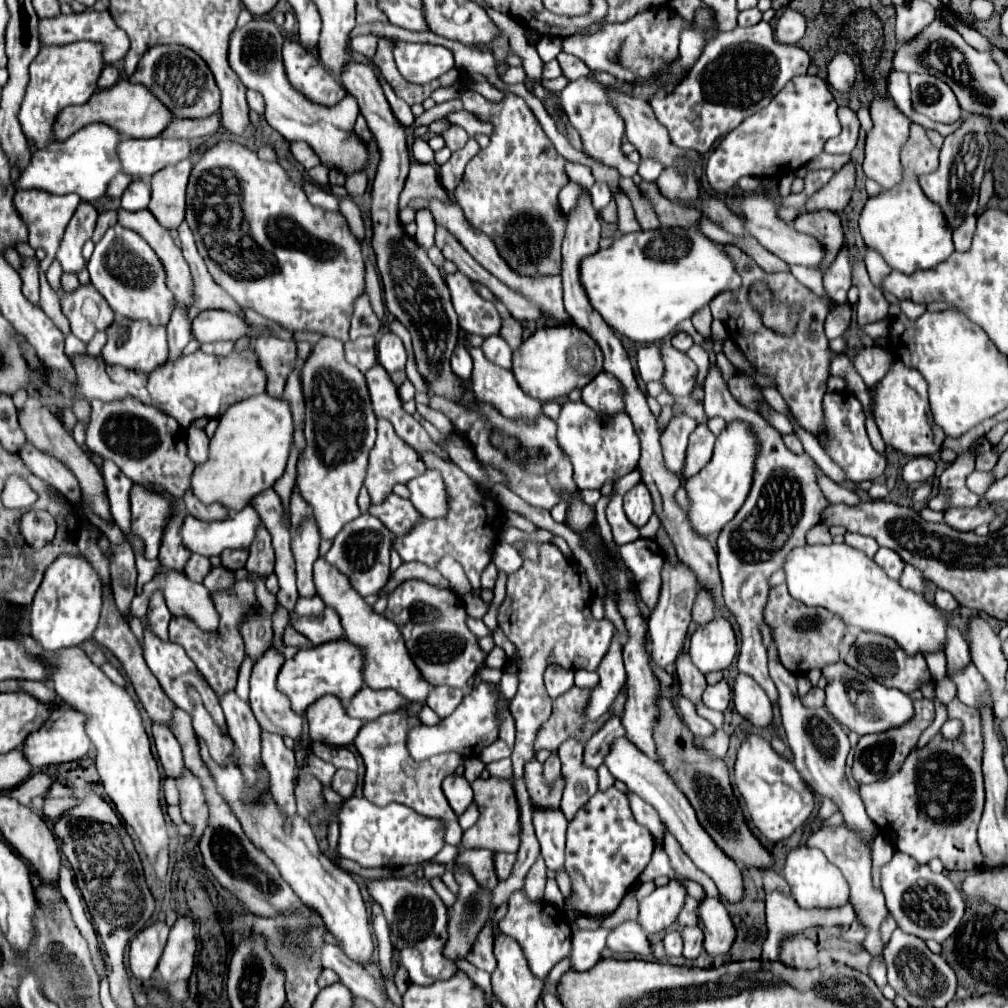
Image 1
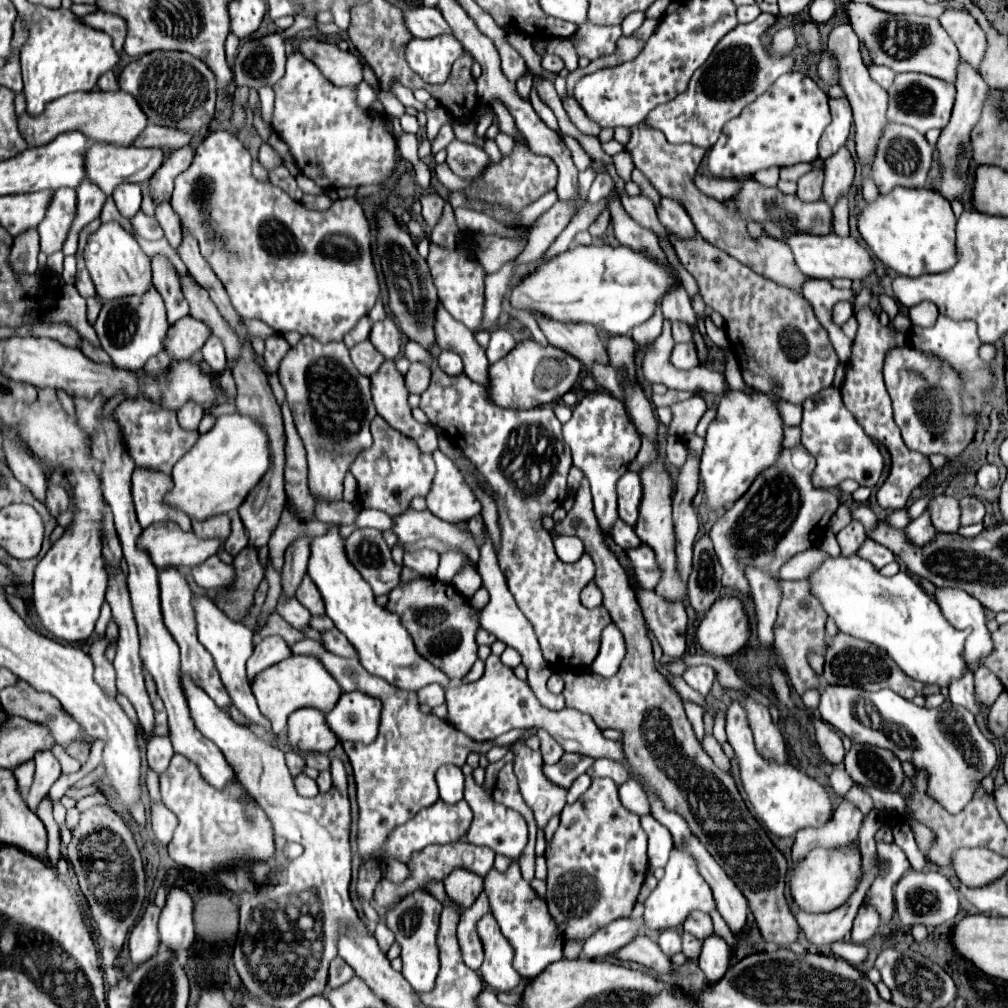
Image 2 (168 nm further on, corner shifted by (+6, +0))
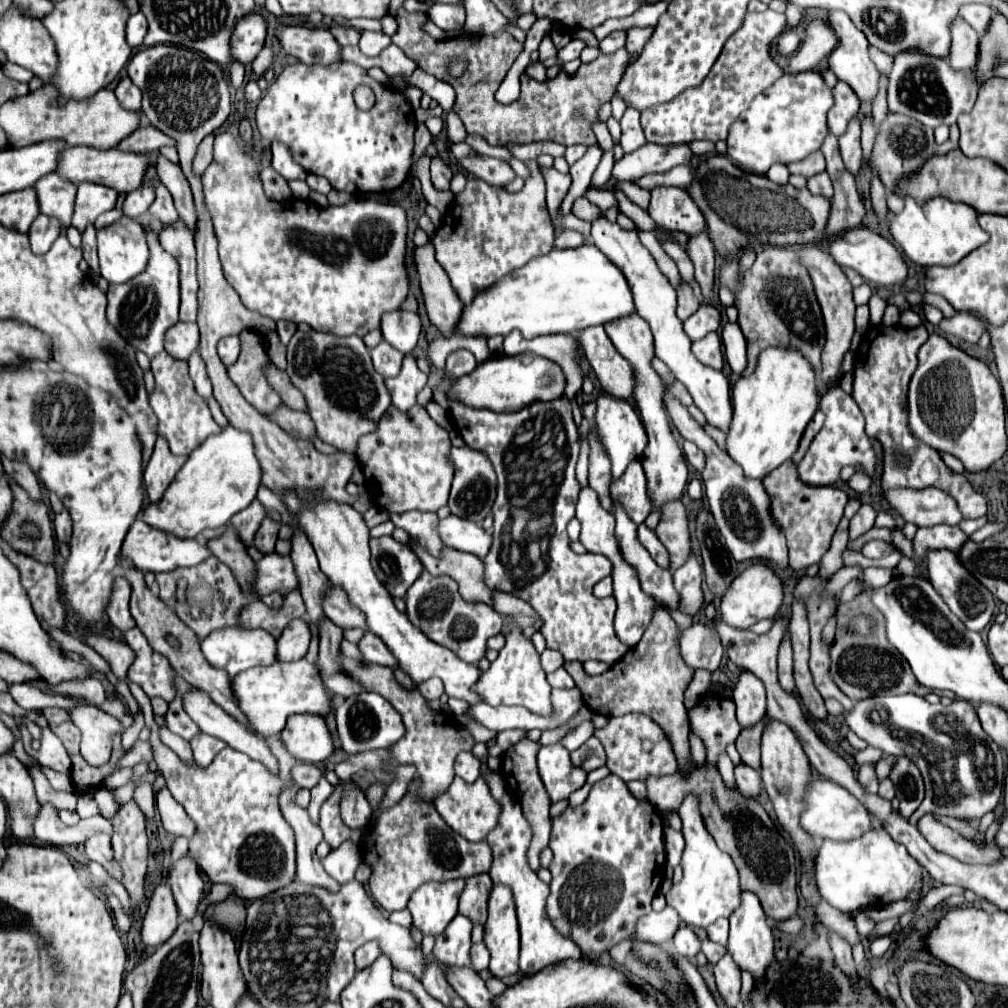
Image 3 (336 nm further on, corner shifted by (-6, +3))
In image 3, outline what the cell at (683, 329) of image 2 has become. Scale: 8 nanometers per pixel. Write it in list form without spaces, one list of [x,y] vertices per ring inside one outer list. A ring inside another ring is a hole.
[[[704,305],[690,319],[684,321],[684,331],[692,341],[696,341],[716,331],[718,325],[720,325],[720,311],[712,305]]]

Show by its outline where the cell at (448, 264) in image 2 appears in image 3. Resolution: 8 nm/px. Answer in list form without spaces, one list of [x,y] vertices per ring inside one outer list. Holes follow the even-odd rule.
[[[526,161],[526,167],[530,169],[530,177],[526,179],[524,189],[518,193],[506,193],[502,187],[490,187],[486,181],[470,179],[466,189],[460,195],[456,195],[450,211],[444,215],[440,229],[432,237],[436,249],[436,261],[448,273],[452,287],[464,305],[470,305],[478,293],[490,289],[502,277],[524,267],[532,257],[540,257],[552,249],[554,227],[550,223],[550,215],[544,201],[544,193],[546,193],[544,177],[536,161]]]

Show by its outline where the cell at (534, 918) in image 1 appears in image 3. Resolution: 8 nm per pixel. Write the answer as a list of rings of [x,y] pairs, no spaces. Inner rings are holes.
[[[482,761],[482,767],[480,767],[480,775],[486,781],[486,785],[490,787],[492,797],[502,807],[502,813],[498,817],[496,827],[486,837],[486,841],[490,843],[492,851],[494,851],[494,863],[492,863],[492,869],[488,873],[490,873],[492,881],[496,885],[510,887],[512,895],[514,895],[518,925],[520,925],[520,971],[524,971],[526,975],[534,975],[540,969],[544,969],[546,965],[552,965],[556,961],[570,959],[570,957],[580,957],[578,945],[570,937],[564,937],[562,933],[558,933],[554,929],[552,921],[548,919],[546,899],[548,899],[550,887],[544,881],[540,881],[538,875],[528,865],[526,851],[530,847],[530,841],[532,841],[534,833],[532,833],[530,821],[526,819],[526,815],[520,807],[520,801],[516,801],[516,797],[512,797],[512,789],[508,789],[508,783],[498,773],[490,771],[484,761]]]

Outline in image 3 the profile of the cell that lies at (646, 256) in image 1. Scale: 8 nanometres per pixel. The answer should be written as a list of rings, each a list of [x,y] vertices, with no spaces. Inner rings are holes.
[[[594,245],[578,249],[552,249],[544,257],[528,261],[498,285],[486,289],[464,309],[458,333],[508,335],[518,329],[526,339],[550,333],[576,333],[586,327],[606,325],[636,313],[630,285],[624,273]]]

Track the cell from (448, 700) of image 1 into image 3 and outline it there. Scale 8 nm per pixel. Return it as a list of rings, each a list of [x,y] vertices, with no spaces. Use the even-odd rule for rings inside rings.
[[[430,679],[424,685],[418,685],[418,689],[428,701],[436,701],[436,699],[440,699],[444,695],[444,685],[442,685],[440,679]]]

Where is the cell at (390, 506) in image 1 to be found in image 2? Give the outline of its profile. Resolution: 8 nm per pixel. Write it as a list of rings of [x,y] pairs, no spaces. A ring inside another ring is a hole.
[[[408,510],[400,516],[396,516],[392,530],[396,532],[398,540],[404,544],[414,544],[416,540],[436,536],[438,540],[444,540],[444,544],[448,542],[450,548],[458,548],[458,550],[466,552],[472,560],[478,560],[478,548],[476,548],[472,534],[460,532],[460,528],[456,528],[456,524],[444,522],[436,516],[432,516],[432,512],[428,512],[428,510],[424,510],[424,512]]]

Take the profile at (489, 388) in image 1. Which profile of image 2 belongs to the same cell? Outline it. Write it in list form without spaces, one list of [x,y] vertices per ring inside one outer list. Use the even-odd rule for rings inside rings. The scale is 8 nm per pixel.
[[[440,304],[436,310],[436,344],[442,350],[456,352],[464,362],[464,374],[478,382],[488,384],[488,358],[480,344],[474,340],[474,334],[464,328],[458,320],[454,320],[446,308]]]

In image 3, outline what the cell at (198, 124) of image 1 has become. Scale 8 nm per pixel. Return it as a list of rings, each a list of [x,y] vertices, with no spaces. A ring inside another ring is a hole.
[[[142,125],[140,129],[136,129],[136,133],[132,133],[130,137],[126,137],[118,149],[124,151],[140,151],[140,153],[152,153],[158,151],[164,145],[176,145],[176,141],[172,137],[168,137],[166,133],[162,133],[160,129],[156,129],[154,125]]]

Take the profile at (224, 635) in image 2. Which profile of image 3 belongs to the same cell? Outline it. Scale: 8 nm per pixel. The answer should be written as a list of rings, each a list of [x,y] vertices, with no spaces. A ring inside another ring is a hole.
[[[240,625],[234,627],[222,627],[212,631],[208,637],[204,637],[200,641],[202,653],[208,659],[208,663],[216,669],[224,669],[232,679],[246,671],[248,667],[256,667],[256,665],[272,665],[276,663],[276,639],[266,633],[264,629],[246,629]]]

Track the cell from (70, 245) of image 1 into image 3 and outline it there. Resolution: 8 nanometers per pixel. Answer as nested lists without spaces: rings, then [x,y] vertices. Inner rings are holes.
[[[52,173],[48,177],[42,177],[34,185],[40,201],[40,213],[54,217],[60,221],[62,229],[68,229],[72,225],[72,205],[76,197],[78,185],[72,181],[66,181],[58,173]]]

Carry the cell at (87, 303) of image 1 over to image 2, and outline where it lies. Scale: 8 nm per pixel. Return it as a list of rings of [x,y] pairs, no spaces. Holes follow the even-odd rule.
[[[76,252],[76,262],[78,262],[78,272],[76,272],[76,288],[78,292],[88,298],[88,296],[96,296],[96,290],[94,290],[94,284],[92,284],[92,278],[86,270],[86,264],[84,264],[84,256]]]

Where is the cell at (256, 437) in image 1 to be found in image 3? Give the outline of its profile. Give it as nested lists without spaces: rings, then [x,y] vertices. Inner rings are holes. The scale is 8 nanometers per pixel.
[[[228,425],[196,447],[178,471],[160,503],[149,503],[141,513],[148,525],[180,537],[196,537],[202,529],[224,527],[238,511],[246,509],[258,493],[262,467],[248,431]]]

